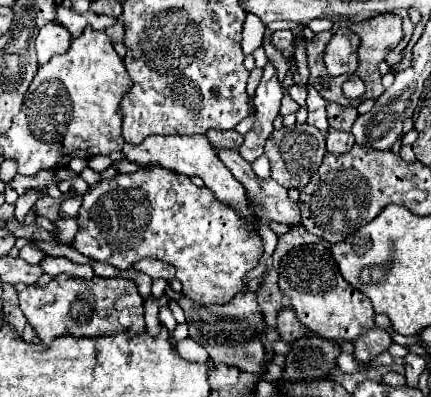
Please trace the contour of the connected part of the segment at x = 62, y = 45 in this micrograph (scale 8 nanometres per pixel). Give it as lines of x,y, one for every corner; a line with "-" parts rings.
57,22
45,24
45,26
39,30
39,36
37,36
37,40
35,40
39,64
45,64
45,62
51,60
53,56
67,52
69,44
71,44
71,36
69,36
69,32
67,32
63,26
59,26

